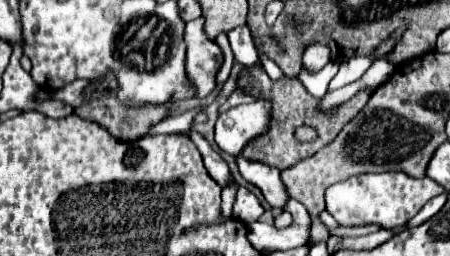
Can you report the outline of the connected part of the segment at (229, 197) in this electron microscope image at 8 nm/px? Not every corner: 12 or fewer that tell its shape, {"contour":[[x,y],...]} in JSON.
{"contour":[[232,182],[222,188],[222,214],[232,216],[238,184]]}

